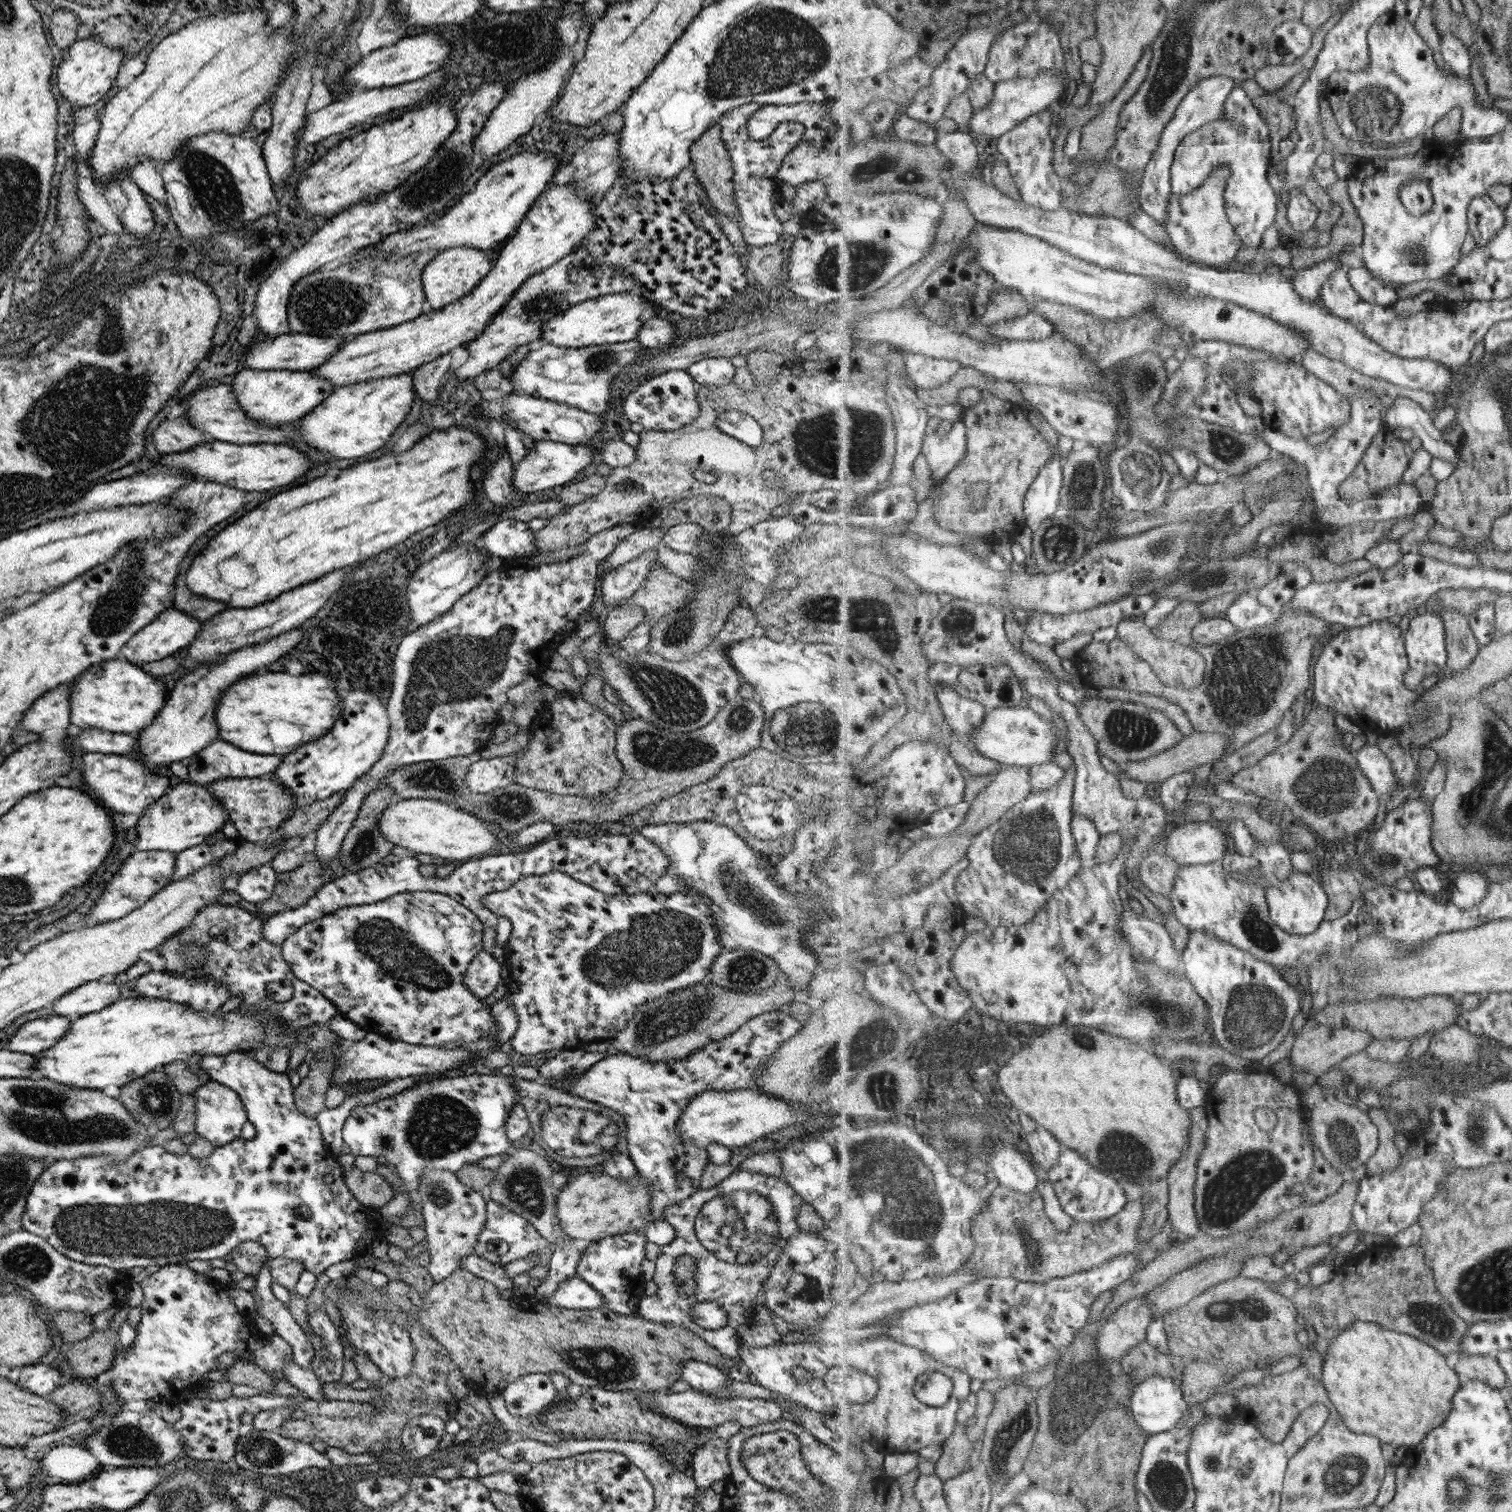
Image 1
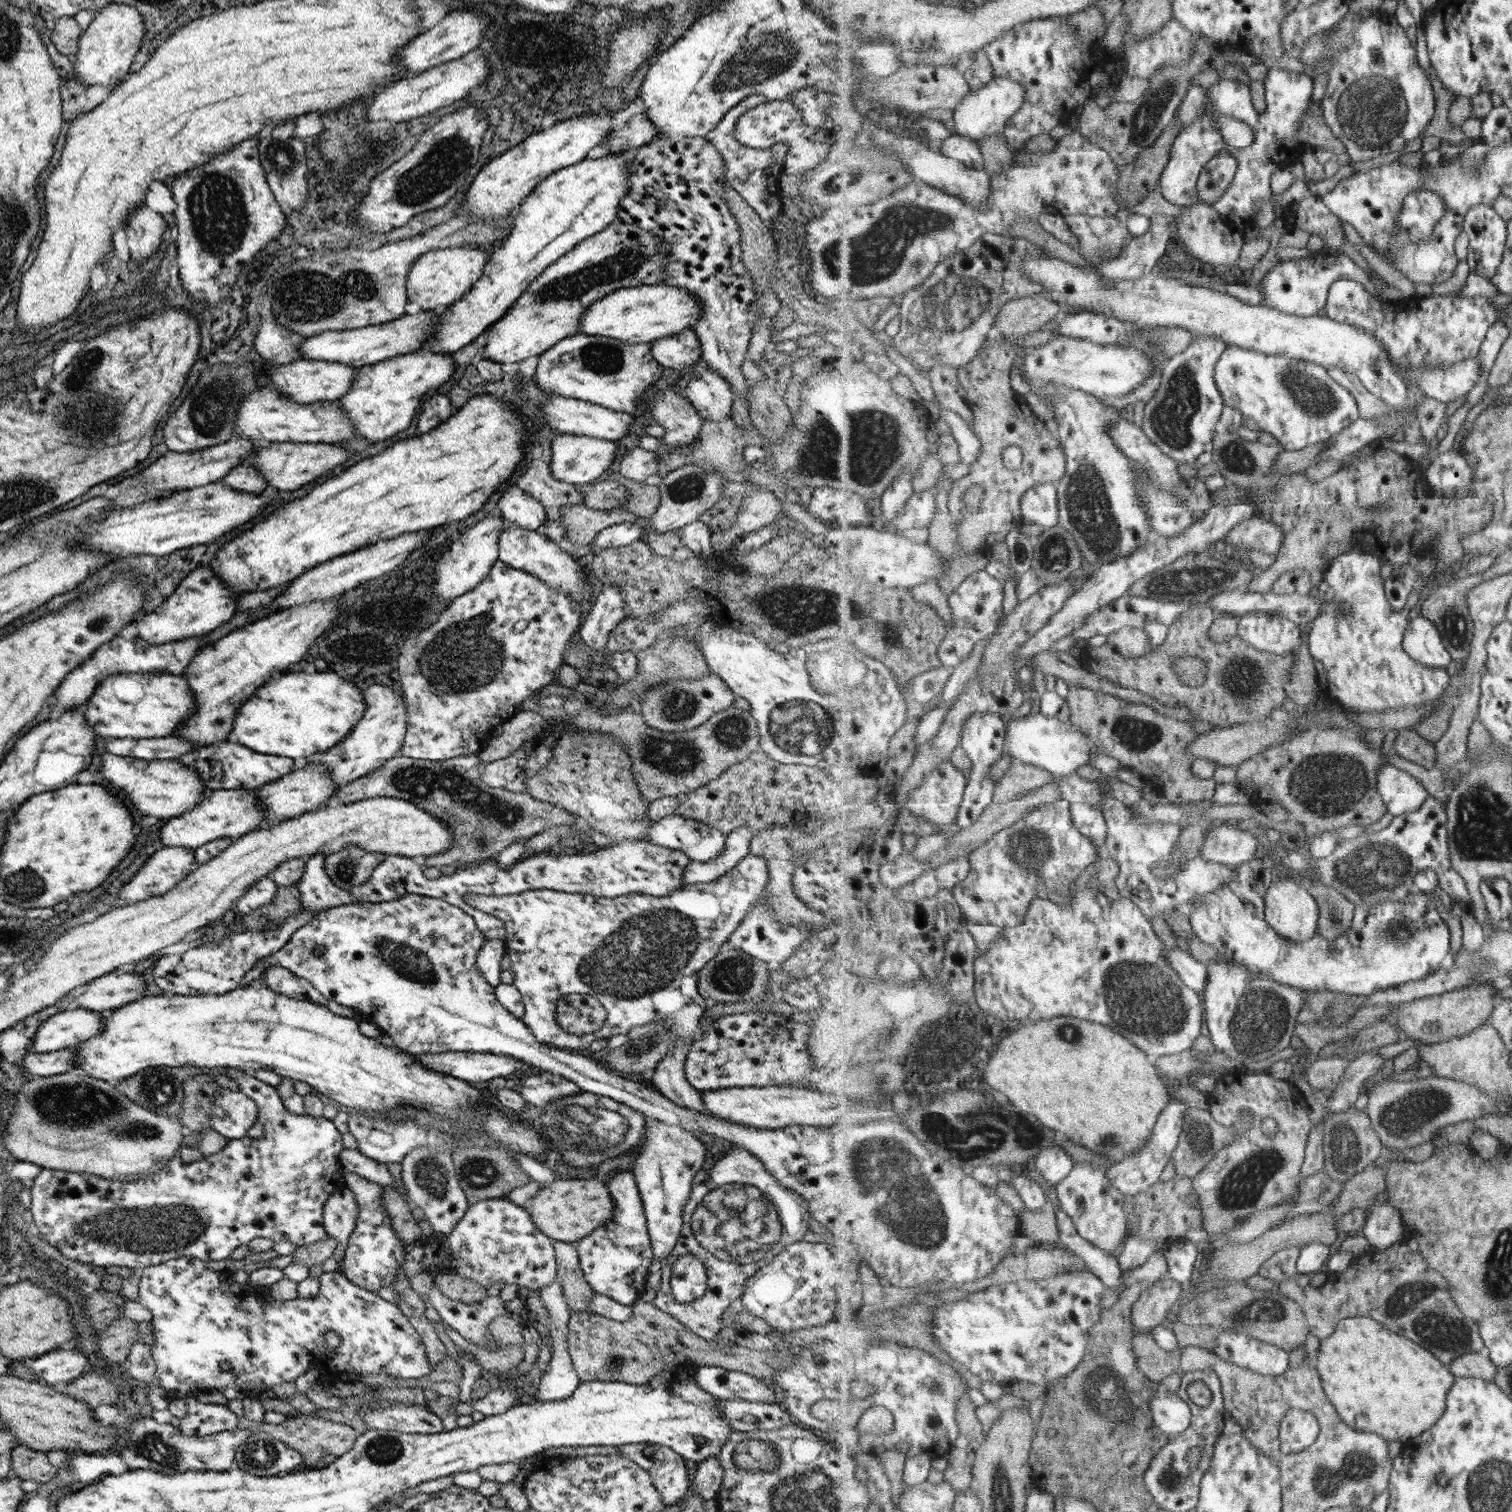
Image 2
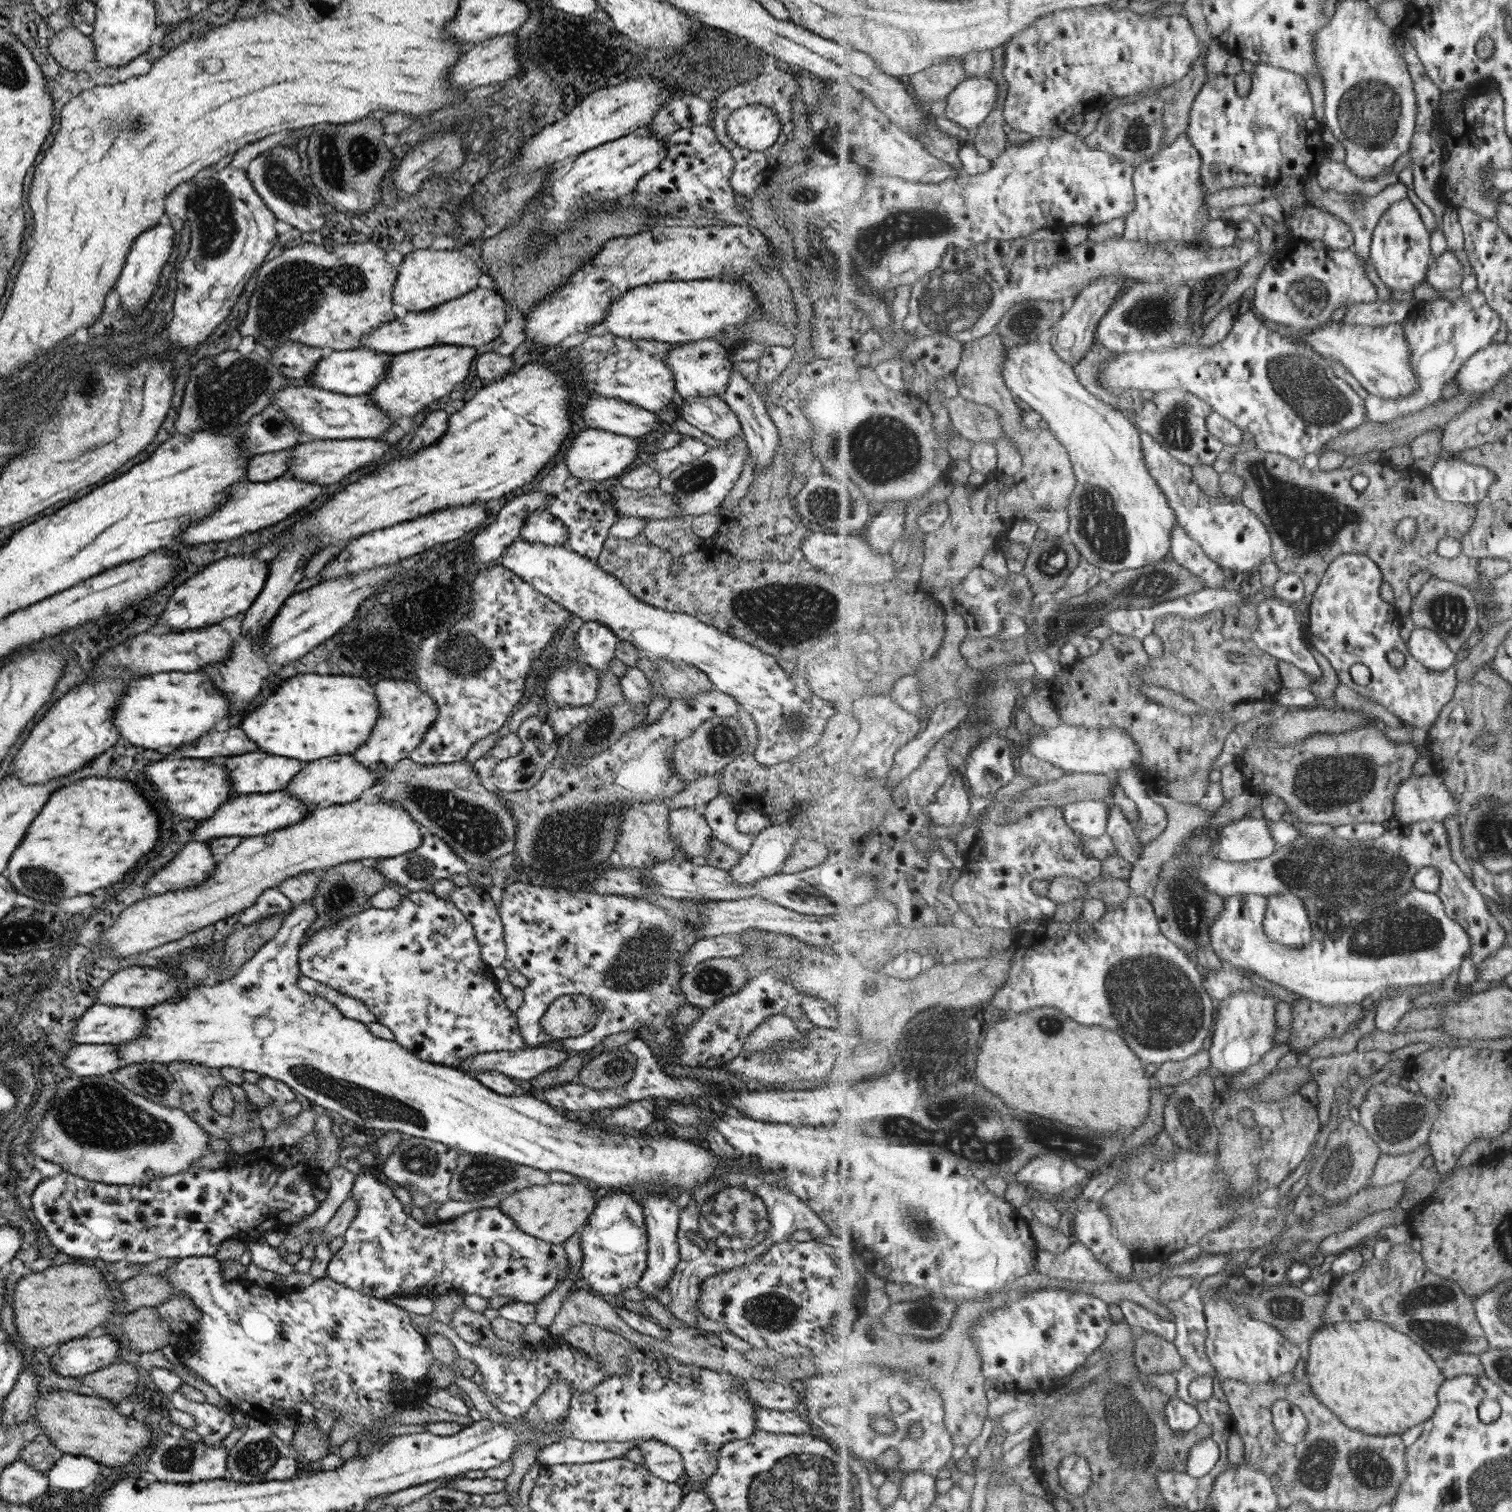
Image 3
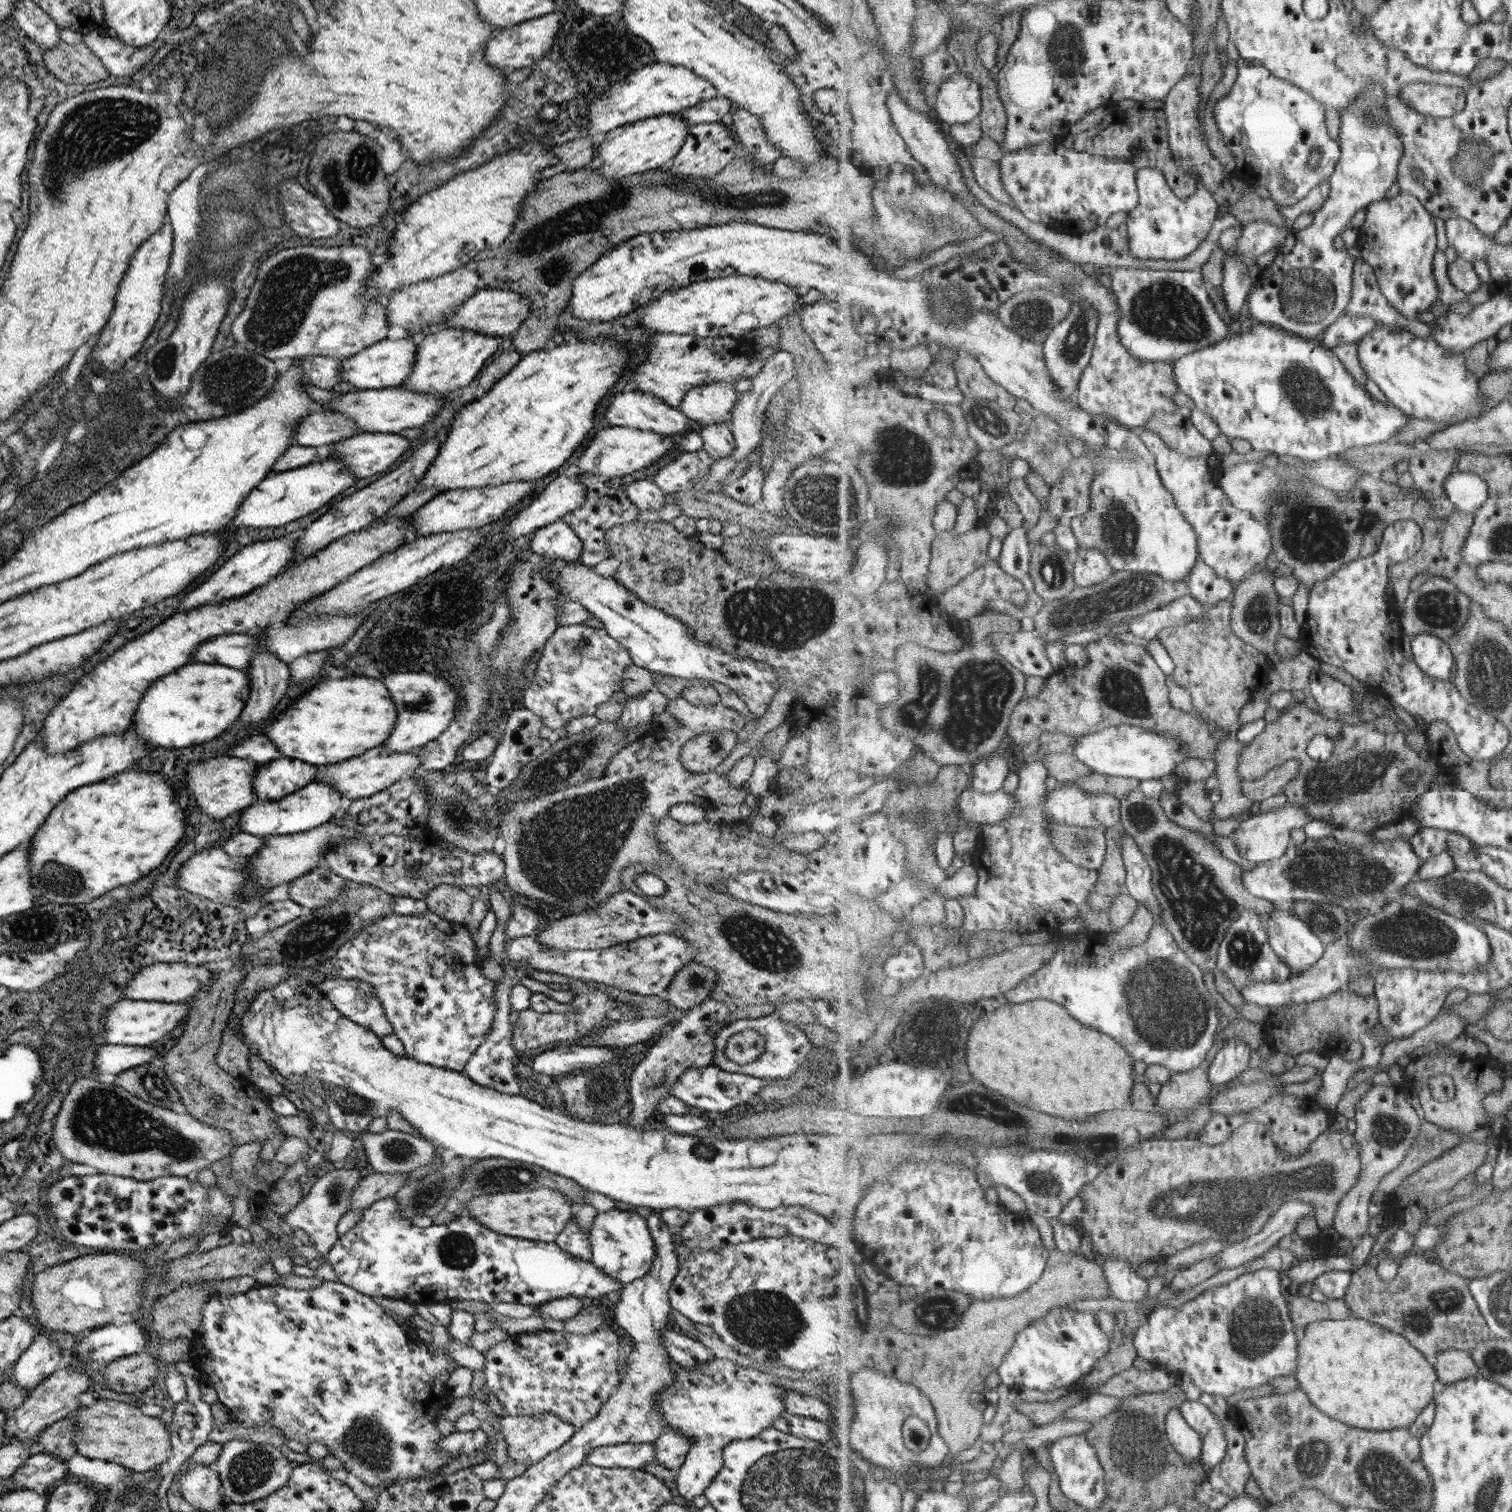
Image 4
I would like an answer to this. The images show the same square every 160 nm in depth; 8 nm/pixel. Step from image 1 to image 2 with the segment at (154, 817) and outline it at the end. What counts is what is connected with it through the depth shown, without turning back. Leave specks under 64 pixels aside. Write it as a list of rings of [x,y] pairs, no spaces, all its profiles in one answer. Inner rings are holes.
[[[206,789],[202,800],[191,810],[163,820],[159,838],[163,847],[197,849],[202,844],[218,838],[238,839],[258,828],[264,820],[264,806],[252,789],[211,790]]]

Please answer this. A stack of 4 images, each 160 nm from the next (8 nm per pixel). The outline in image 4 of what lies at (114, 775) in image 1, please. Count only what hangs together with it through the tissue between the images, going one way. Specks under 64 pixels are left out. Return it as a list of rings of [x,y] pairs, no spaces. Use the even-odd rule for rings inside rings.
[[[221,755],[194,763],[189,762],[189,765],[181,770],[181,774],[185,776],[185,786],[193,796],[189,796],[189,800],[195,800],[193,805],[199,808],[203,819],[222,820],[233,812],[241,812],[255,801],[251,776],[255,774],[258,765],[249,759]]]

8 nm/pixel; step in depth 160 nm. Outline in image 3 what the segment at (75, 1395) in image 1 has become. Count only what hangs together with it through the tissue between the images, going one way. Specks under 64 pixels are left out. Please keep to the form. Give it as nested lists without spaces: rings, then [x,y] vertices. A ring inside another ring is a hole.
[[[114,1362],[85,1374],[78,1381],[94,1390],[95,1396],[116,1405],[120,1400],[127,1399],[135,1390],[137,1372],[135,1364]]]

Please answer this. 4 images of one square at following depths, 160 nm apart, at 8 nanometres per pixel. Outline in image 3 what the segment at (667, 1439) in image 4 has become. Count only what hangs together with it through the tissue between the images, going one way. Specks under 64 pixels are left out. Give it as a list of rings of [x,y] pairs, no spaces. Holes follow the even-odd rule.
[[[651,1439],[640,1441],[637,1448],[644,1458],[644,1467],[659,1480],[675,1484],[683,1474],[684,1463],[681,1455],[672,1446]]]

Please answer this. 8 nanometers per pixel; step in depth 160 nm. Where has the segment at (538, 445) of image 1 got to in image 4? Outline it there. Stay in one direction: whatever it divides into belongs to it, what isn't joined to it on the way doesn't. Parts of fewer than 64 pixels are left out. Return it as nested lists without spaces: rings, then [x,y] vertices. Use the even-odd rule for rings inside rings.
[[[606,427],[591,436],[591,440],[583,449],[573,469],[579,470],[579,474],[597,475],[604,480],[612,479],[616,484],[622,476],[643,470],[661,458],[672,457],[677,453],[674,440],[675,438],[671,436],[639,429]]]

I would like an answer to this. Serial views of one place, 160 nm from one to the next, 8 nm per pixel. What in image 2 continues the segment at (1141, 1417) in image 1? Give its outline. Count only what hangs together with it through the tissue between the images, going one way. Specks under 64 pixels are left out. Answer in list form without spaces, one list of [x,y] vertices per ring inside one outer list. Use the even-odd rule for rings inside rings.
[[[1161,1390],[1150,1398],[1149,1408],[1153,1422],[1170,1436],[1180,1435],[1191,1426],[1190,1405],[1178,1394]]]

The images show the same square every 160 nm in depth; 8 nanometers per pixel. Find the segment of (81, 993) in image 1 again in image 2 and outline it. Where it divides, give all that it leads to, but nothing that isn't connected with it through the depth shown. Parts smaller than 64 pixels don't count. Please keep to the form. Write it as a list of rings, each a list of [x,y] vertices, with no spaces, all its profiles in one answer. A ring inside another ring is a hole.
[[[113,971],[87,984],[85,994],[81,994],[75,1002],[85,1010],[96,1013],[111,1012],[133,1000],[139,1000],[153,991],[147,976],[139,976],[135,972]]]

